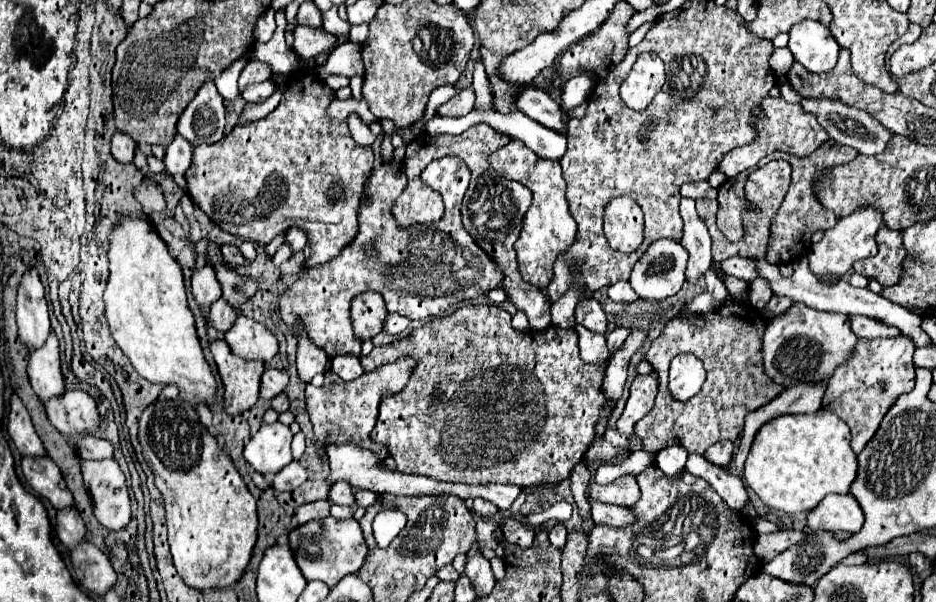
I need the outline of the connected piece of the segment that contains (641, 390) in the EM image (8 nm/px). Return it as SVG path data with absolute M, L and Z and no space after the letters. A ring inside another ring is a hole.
M649 373L649 375L639 375L633 385L631 385L631 395L627 399L625 411L617 421L617 429L621 433L625 433L627 437L633 437L633 427L635 423L653 407L655 395L657 395L657 387L659 387L659 377L657 373Z

